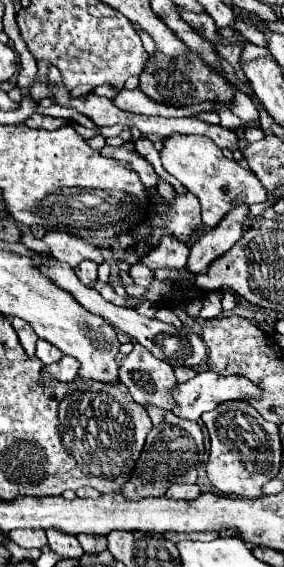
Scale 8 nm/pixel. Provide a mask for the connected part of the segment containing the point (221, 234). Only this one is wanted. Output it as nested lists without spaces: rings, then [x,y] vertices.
[[[240,204],[234,210],[230,210],[228,218],[220,222],[220,226],[204,232],[196,238],[196,242],[190,246],[190,258],[186,264],[186,270],[192,274],[206,274],[208,266],[226,254],[242,236],[242,222],[248,216],[248,206]]]

